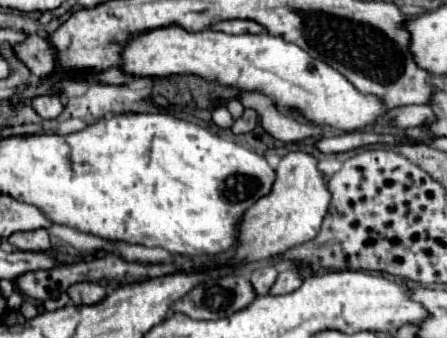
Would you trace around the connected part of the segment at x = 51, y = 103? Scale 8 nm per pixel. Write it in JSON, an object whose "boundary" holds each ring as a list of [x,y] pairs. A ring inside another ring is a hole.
{"boundary":[[[37,95],[31,99],[31,105],[43,119],[55,119],[63,111],[57,95]]]}

